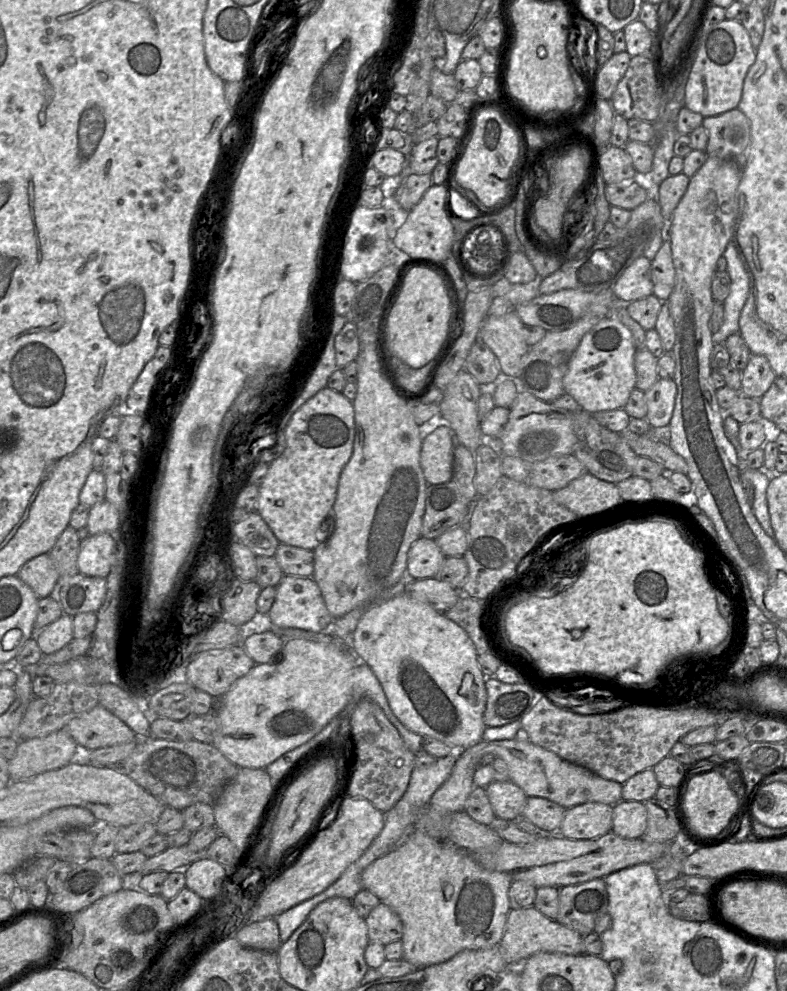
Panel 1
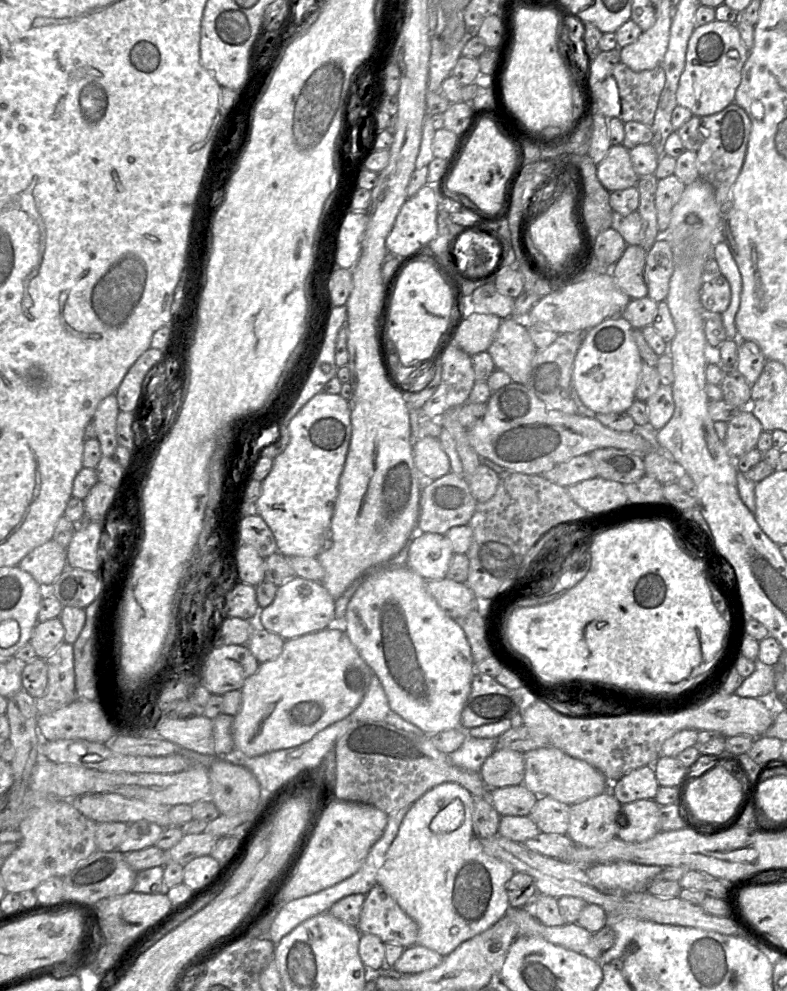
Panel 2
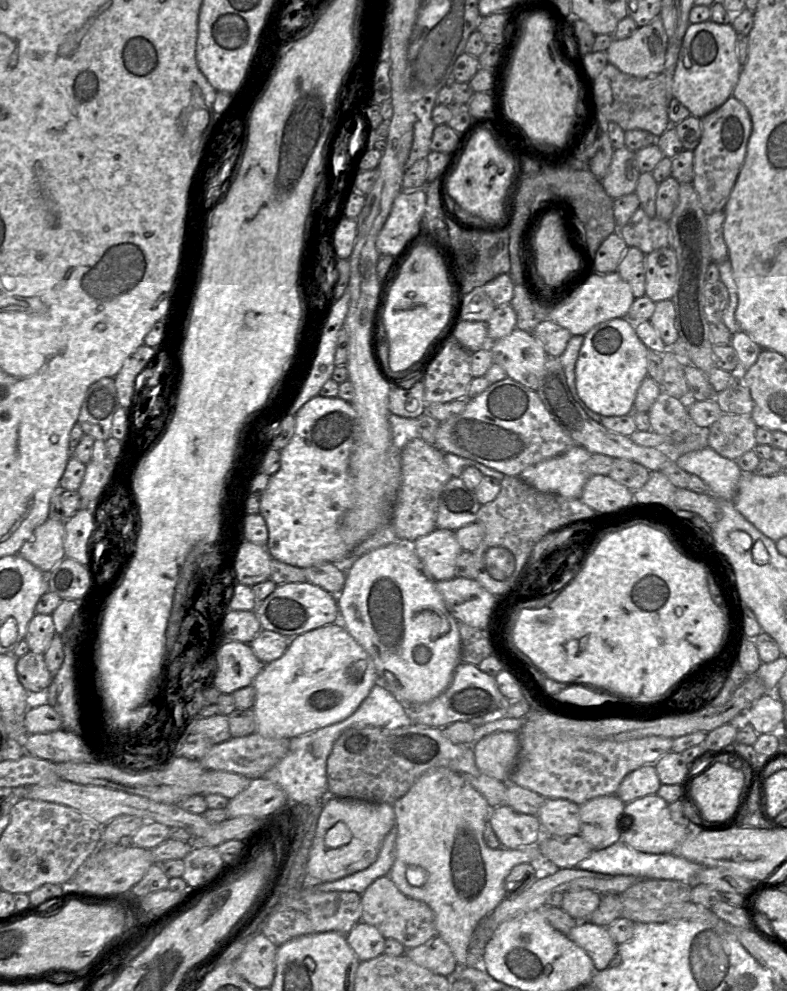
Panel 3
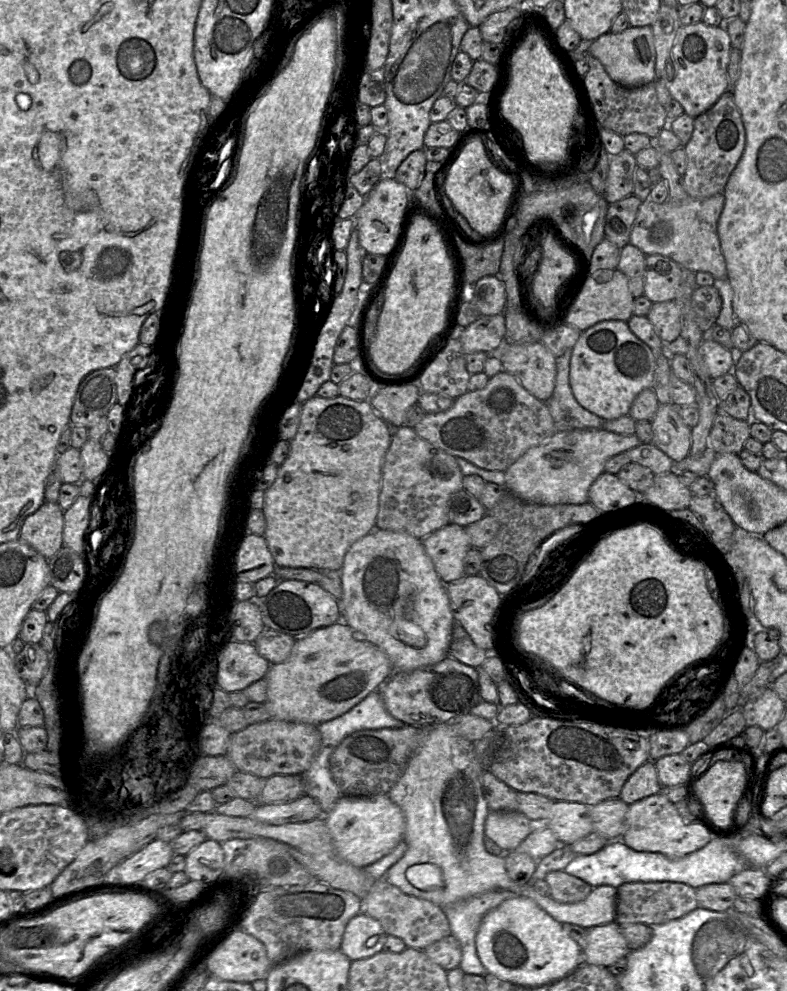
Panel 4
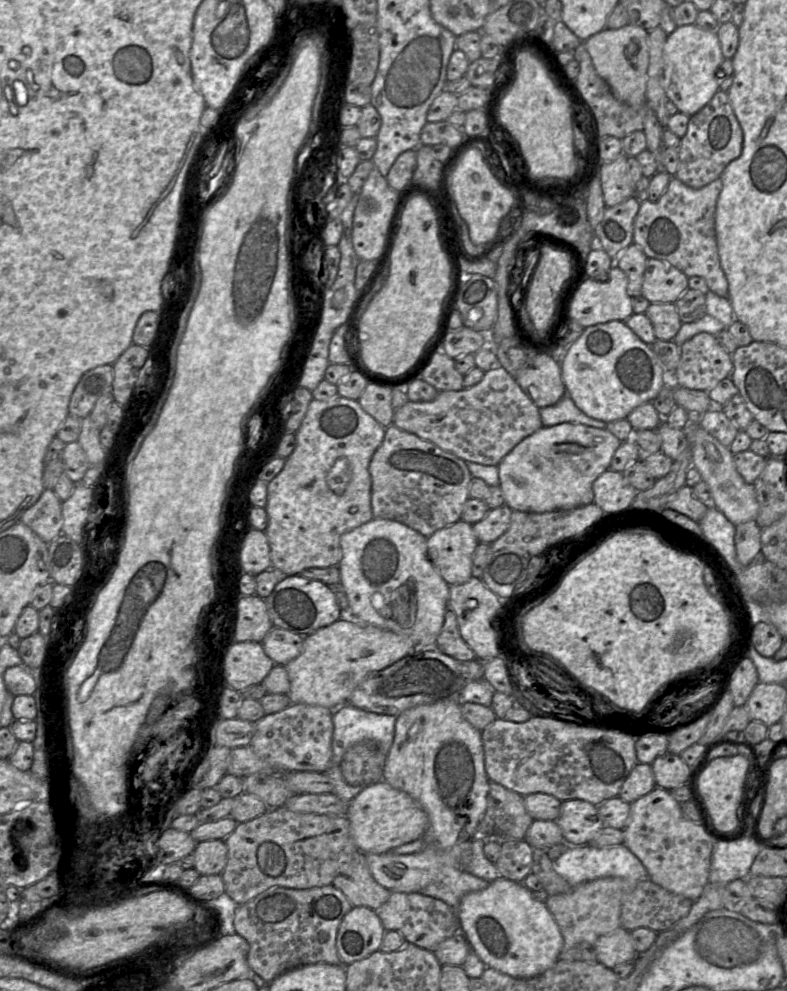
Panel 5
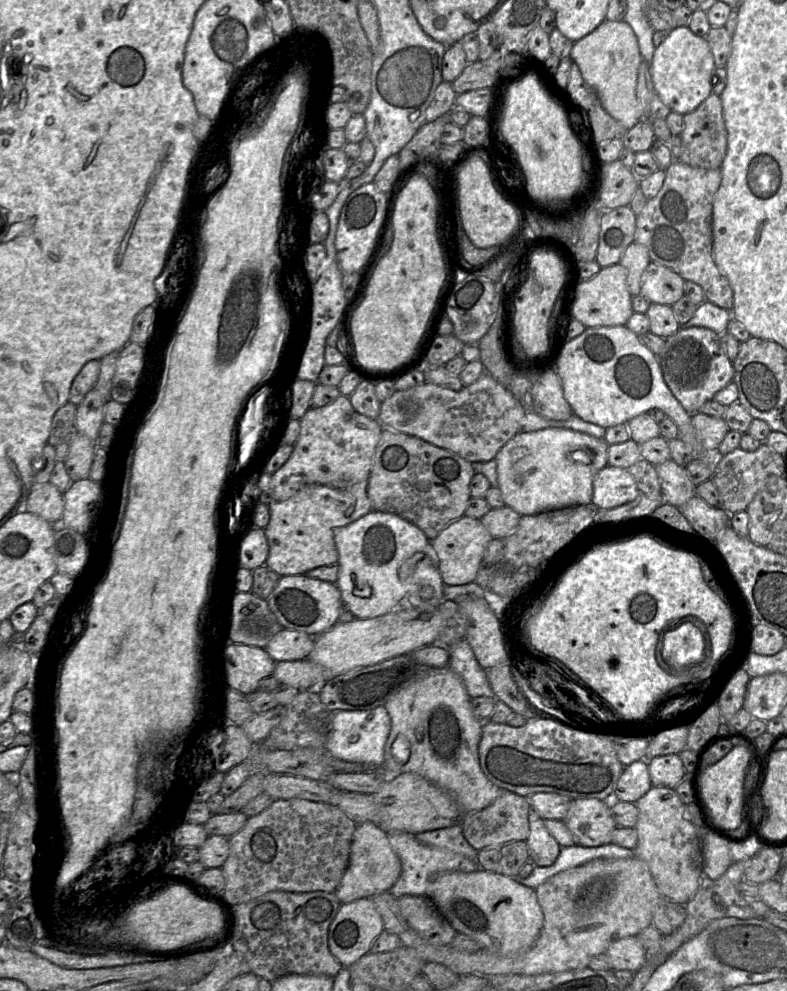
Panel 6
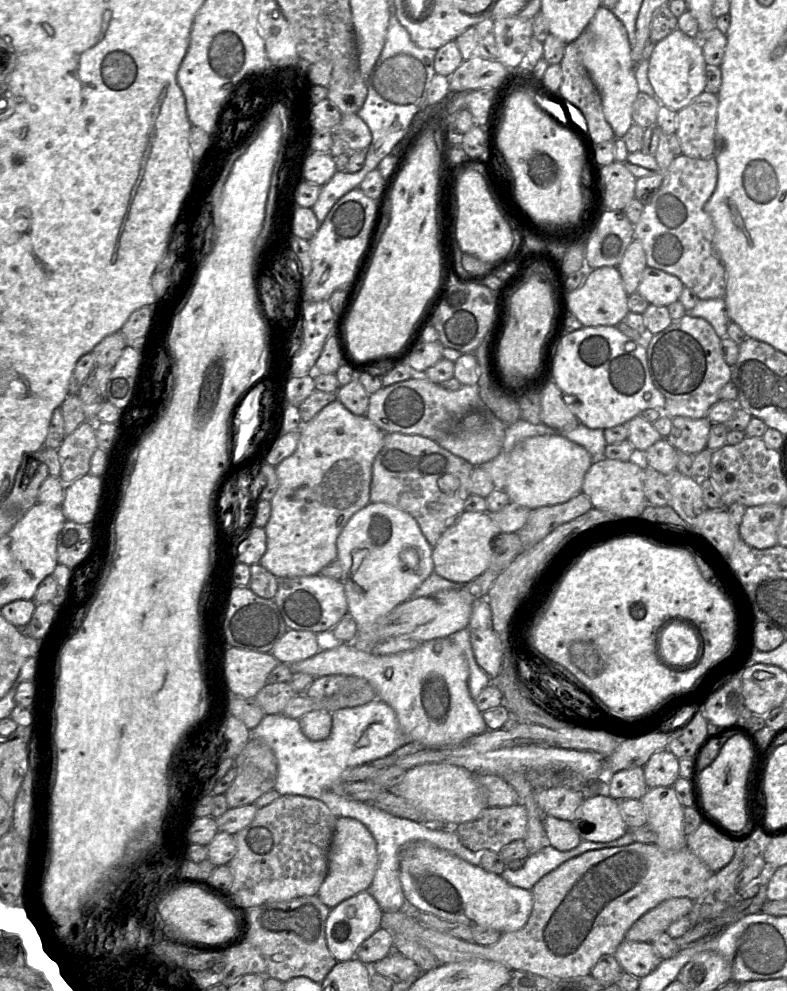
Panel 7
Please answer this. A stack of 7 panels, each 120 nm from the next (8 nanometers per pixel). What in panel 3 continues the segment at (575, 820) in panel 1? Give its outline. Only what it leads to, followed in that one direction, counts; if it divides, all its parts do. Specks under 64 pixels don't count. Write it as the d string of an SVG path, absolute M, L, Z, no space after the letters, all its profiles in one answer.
M616 794L592 798L580 805L580 835L594 850L604 849L621 841L617 826L625 803Z

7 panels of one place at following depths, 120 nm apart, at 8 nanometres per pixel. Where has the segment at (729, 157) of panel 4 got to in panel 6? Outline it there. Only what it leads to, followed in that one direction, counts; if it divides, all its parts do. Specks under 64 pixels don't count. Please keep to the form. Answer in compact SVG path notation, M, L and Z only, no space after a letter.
M711 93L696 109L683 116L681 152L677 160L704 169L720 169L727 151L727 131L720 96Z

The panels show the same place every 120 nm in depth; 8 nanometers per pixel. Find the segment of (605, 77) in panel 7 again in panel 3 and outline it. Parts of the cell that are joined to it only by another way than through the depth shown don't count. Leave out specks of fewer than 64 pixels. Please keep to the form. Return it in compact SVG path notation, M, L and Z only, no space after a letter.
M657 15L631 36L613 39L606 50L608 64L634 77L656 76L664 71L667 46L668 36L660 15Z

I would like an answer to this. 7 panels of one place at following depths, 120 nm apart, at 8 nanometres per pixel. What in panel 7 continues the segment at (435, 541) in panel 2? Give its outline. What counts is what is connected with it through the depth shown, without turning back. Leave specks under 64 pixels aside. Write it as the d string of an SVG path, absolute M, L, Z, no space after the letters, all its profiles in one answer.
M463 511L433 547L434 572L458 584L468 584L490 567L492 543L503 532L488 512Z

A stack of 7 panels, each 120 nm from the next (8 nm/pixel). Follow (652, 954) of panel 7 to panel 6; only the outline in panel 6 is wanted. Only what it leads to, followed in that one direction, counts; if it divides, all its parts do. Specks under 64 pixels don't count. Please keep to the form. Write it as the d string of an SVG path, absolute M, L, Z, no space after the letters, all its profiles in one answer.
M629 936L611 943L606 950L612 970L637 972L646 961L646 949L636 936Z

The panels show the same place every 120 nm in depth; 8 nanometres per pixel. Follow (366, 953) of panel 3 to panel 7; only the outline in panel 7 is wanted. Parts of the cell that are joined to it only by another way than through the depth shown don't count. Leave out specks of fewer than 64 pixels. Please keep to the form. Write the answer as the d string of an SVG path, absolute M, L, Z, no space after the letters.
M363 891L339 903L326 920L325 934L328 949L337 962L355 957L358 947L382 926L383 910L368 892Z

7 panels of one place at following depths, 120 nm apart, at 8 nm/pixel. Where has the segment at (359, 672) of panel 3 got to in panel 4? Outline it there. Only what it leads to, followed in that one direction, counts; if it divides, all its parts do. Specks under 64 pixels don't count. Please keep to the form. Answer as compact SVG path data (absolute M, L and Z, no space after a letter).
M347 623L295 638L289 658L271 665L265 675L270 719L319 725L352 709L393 674L389 657L373 643L356 640Z

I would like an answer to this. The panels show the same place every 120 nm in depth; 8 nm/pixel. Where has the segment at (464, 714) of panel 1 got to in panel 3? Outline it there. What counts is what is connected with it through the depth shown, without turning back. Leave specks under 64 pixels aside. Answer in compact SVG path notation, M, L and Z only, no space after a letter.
M397 541L360 557L346 573L346 580L342 591L338 595L335 595L339 606L339 614L344 618L344 627L372 658L378 673L378 683L389 690L404 706L423 704L437 698L449 686L456 667L461 663L461 639L458 622L447 610L445 602L436 588L436 581L428 575L428 571L413 548L413 543Z

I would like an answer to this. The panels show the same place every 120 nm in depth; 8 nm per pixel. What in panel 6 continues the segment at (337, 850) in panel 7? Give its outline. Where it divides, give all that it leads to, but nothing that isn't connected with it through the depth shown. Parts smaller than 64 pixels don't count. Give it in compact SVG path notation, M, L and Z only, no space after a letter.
M372 821L362 822L356 826L351 842L349 865L334 892L342 904L360 898L372 898L390 891L399 879L401 871L401 861L390 844L388 834Z

